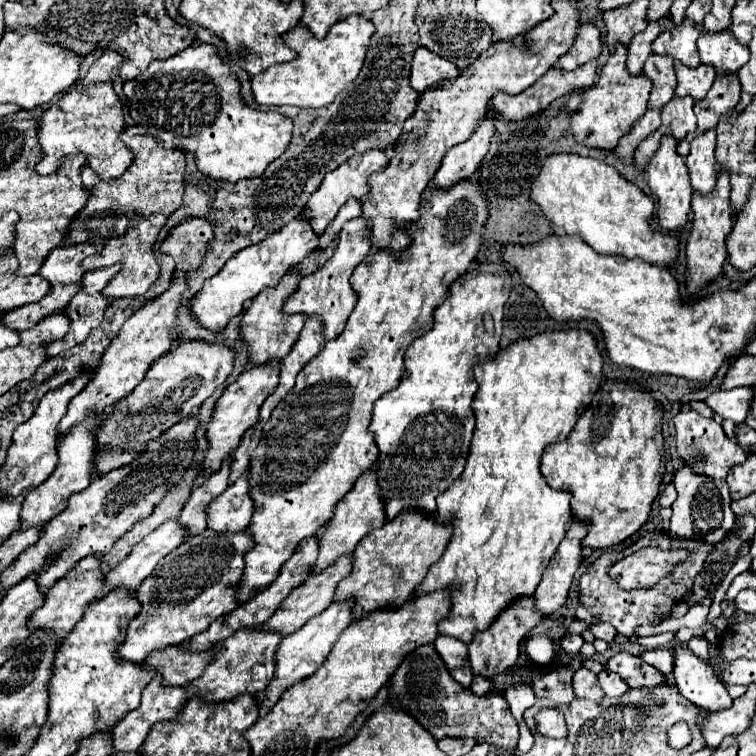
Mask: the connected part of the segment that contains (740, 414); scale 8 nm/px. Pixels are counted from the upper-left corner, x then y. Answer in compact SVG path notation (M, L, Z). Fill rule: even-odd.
M735 387L729 391L713 391L705 403L723 419L731 419L735 423L743 423L753 399L751 387Z

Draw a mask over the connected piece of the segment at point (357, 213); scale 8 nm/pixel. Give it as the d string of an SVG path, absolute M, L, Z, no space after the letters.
M349 201L345 207L341 207L341 211L337 213L337 217L333 219L333 223L325 229L325 233L319 237L319 247L325 247L325 243L329 243L329 239L333 239L335 233L341 231L341 227L355 219L355 217L361 217L361 205L357 201Z

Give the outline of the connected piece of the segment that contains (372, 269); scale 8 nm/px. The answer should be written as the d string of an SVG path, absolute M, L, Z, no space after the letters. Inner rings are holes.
M461 181L449 191L429 187L423 197L419 207L421 217L407 229L409 235L413 235L411 247L401 255L385 255L385 251L369 253L353 271L351 285L357 293L357 303L345 331L333 339L333 343L325 343L321 353L301 369L293 391L279 401L269 421L263 425L261 441L253 451L249 465L249 497L253 499L255 509L249 523L249 535L255 547L245 553L245 569L235 597L239 605L277 579L281 565L295 553L299 543L317 535L329 521L329 515L333 515L333 507L353 489L355 481L373 467L377 461L377 445L369 431L373 403L399 385L405 371L403 355L407 347L433 329L433 313L447 299L449 285L467 271L479 251L487 215L487 203L479 183Z

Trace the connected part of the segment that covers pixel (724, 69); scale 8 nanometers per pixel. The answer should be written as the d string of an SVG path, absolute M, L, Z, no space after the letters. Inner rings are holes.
M723 31L721 35L705 35L697 39L699 47L699 59L703 65L711 65L717 75L729 75L737 73L745 61L749 59L749 49L745 45L739 45L731 31Z

